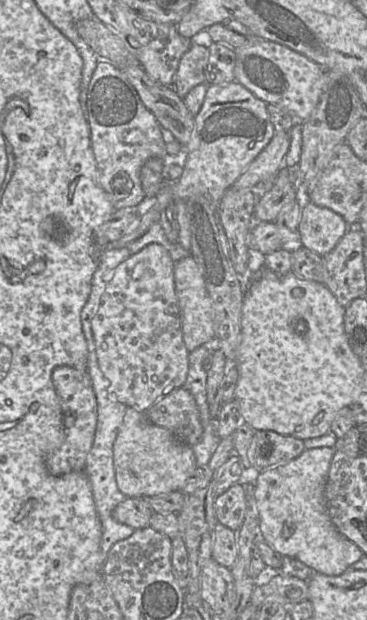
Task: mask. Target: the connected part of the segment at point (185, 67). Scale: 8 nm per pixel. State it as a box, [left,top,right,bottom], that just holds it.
[173,43,209,99]

